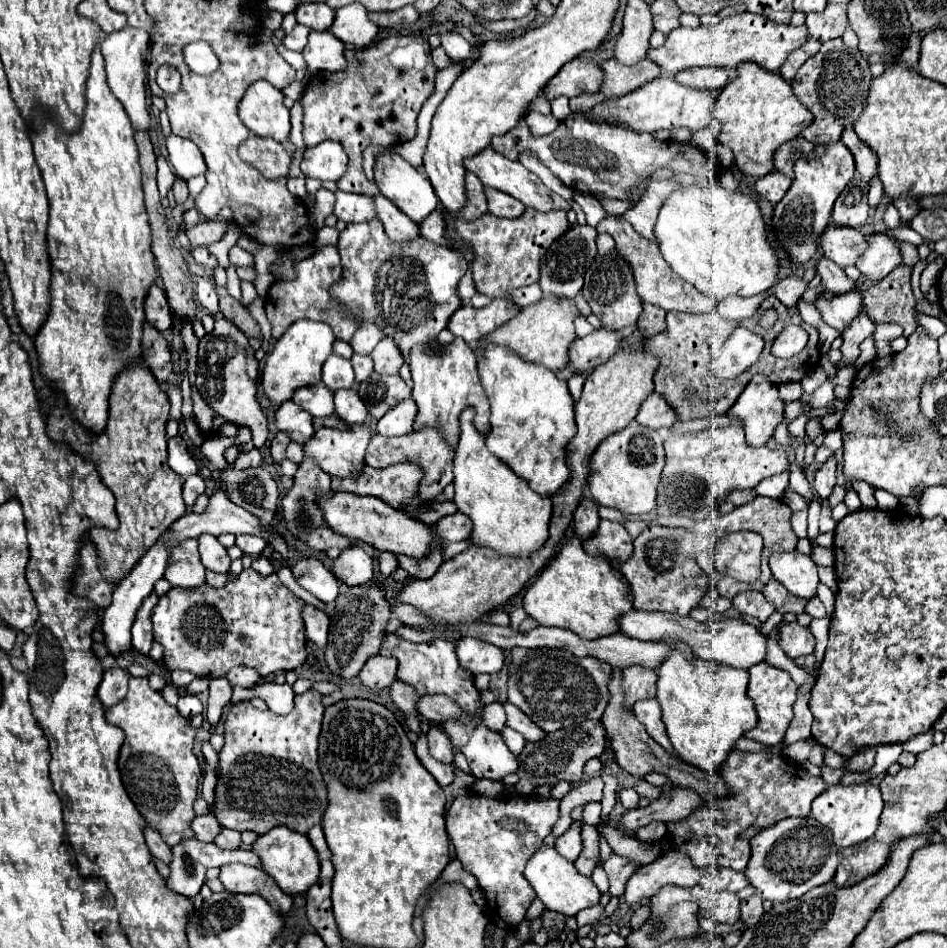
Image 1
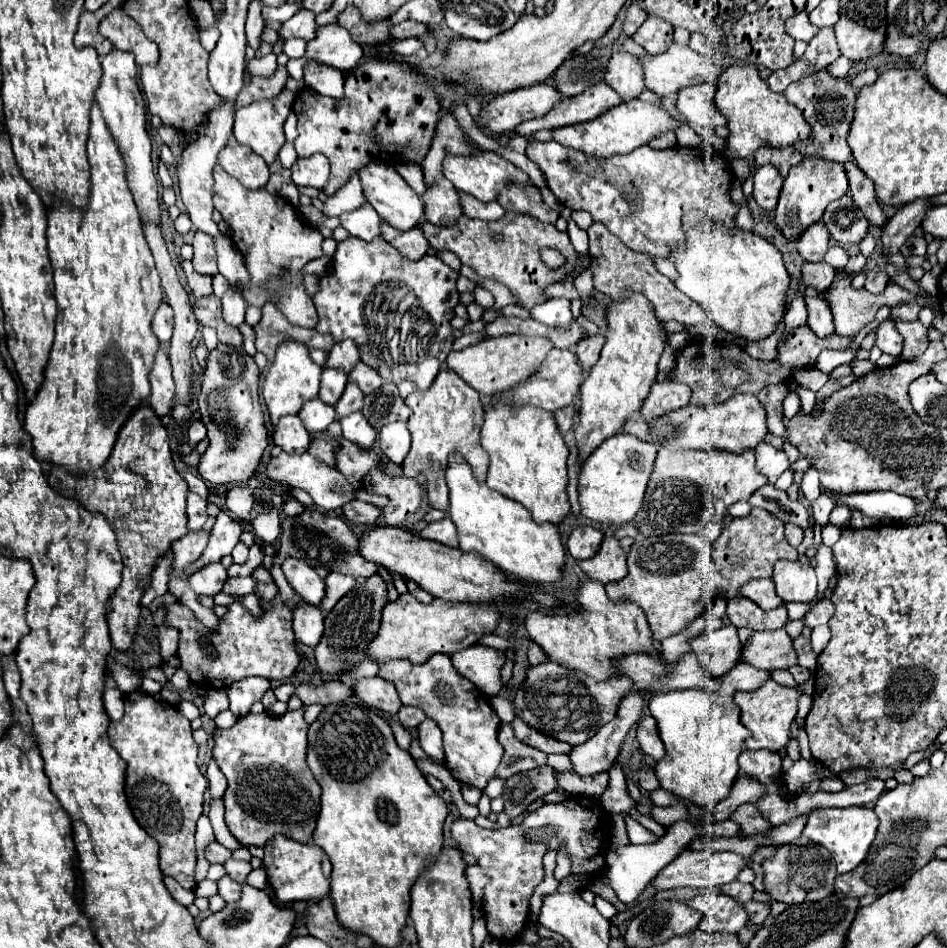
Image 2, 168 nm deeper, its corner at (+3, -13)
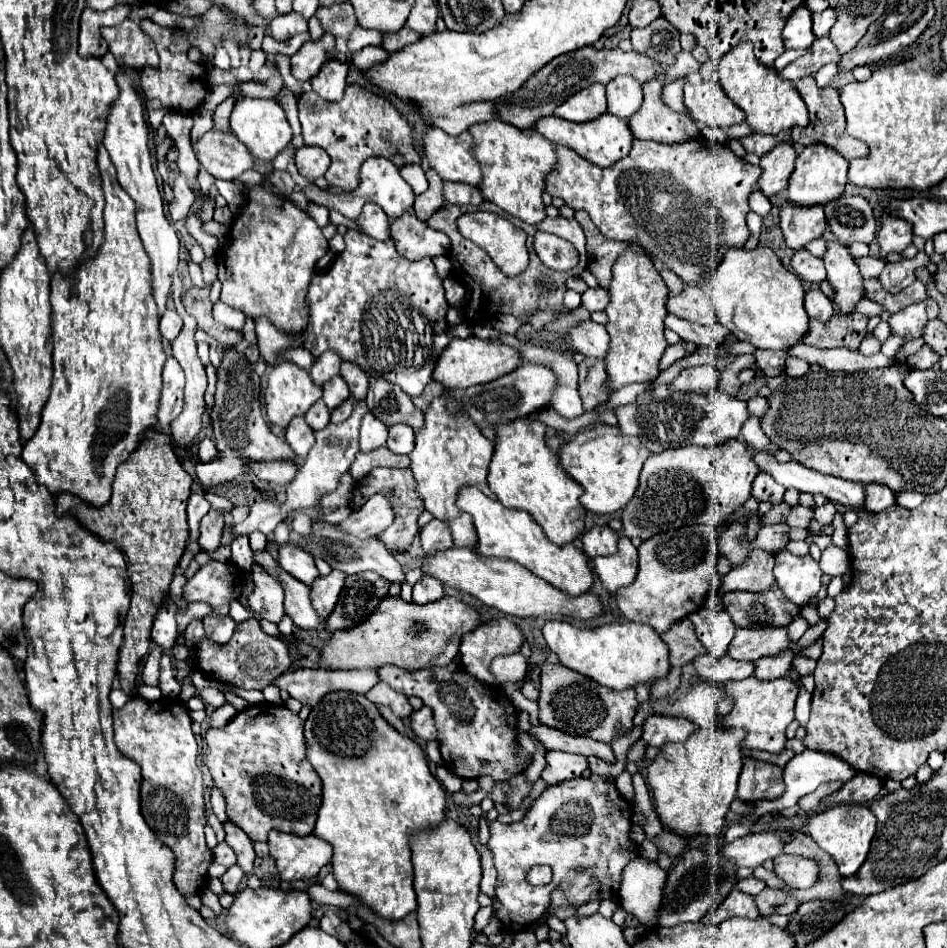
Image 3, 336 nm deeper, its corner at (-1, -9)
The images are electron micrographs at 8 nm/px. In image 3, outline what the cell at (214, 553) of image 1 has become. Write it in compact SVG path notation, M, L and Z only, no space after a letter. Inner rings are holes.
M224 562L204 564L182 588L186 602L206 602L214 614L228 616L230 600L242 595L241 584L236 581L236 570ZM235 584L235 585L234 585Z

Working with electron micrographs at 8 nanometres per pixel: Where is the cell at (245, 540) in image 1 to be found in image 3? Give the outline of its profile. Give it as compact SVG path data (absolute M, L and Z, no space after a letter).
M238 536L238 538L230 544L230 548L232 548L232 560L234 560L242 570L250 572L250 570L252 570L252 564L254 564L254 552L252 552L252 548L250 548L250 544L248 544L248 536Z

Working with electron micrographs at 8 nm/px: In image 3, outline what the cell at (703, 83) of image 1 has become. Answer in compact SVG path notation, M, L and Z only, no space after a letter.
M712 80L686 84L684 102L696 124L728 128L746 120L746 114L734 102L730 102L728 96L722 92L722 86Z

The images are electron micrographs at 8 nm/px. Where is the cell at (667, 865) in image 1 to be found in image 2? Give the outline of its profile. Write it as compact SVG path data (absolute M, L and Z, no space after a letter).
M684 850L678 854L678 858L674 862L670 862L666 868L662 868L658 872L658 876L648 884L654 890L672 890L672 888L714 888L726 882L734 882L740 868L746 866L746 858L734 852L712 852L712 850L704 850L704 852L694 852L694 850Z

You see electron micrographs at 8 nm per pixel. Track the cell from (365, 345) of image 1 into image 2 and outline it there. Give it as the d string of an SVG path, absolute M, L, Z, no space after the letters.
M342 340L334 344L334 348L330 350L326 368L336 368L336 370L350 374L350 368L354 368L354 364L358 362L360 362L360 356L358 356L356 344L352 340Z

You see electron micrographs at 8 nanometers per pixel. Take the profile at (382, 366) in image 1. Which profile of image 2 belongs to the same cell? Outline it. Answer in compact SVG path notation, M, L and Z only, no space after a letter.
M362 362L356 364L356 368L350 372L350 378L354 382L358 382L358 386L362 388L364 394L374 392L374 388L380 388L384 382L382 376L378 372L374 372L374 368L370 368L368 364L362 364Z

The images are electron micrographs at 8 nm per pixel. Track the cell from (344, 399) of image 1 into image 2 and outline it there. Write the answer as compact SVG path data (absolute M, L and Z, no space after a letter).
M352 412L340 420L342 436L360 448L372 448L376 444L376 430L366 422L362 412Z

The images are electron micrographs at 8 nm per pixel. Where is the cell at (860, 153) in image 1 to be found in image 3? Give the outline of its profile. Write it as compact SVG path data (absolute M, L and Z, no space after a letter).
M884 216L882 226L878 230L878 246L880 246L880 254L886 256L890 252L898 252L902 254L910 244L912 244L912 228L910 222L902 220L902 218L892 218L892 216Z

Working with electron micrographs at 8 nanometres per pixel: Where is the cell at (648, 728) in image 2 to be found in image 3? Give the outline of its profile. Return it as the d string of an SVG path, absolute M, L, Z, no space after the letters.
M650 716L644 722L642 740L648 746L664 746L666 742L682 742L686 740L686 720L680 716Z

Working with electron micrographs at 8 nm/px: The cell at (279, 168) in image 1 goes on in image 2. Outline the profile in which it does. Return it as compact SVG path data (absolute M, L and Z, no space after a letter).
M240 144L224 146L218 154L218 162L230 176L240 180L250 190L264 188L270 178L268 164L256 152Z

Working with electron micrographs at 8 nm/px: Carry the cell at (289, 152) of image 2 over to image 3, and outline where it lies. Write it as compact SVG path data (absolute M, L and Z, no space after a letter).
M288 146L286 150L282 150L282 152L272 160L272 166L274 166L276 170L286 170L286 168L288 168L290 158L292 158L292 148Z

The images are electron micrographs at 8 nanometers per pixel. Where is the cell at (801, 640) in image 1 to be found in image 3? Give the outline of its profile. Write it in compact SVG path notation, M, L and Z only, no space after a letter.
M738 628L728 654L734 660L758 660L762 656L780 654L792 646L786 634L786 628Z

